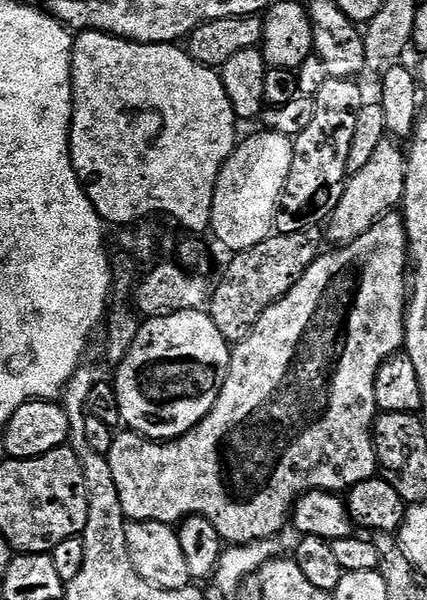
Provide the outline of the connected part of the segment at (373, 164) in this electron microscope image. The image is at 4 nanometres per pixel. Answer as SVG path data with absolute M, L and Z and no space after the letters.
M390 140L382 141L366 164L366 168L355 171L349 177L344 187L342 200L331 219L331 222L333 221L332 238L336 244L347 244L353 242L355 238L361 238L374 228L376 222L393 213L403 203L408 159L405 151L399 150L395 146L397 143L392 142Z

